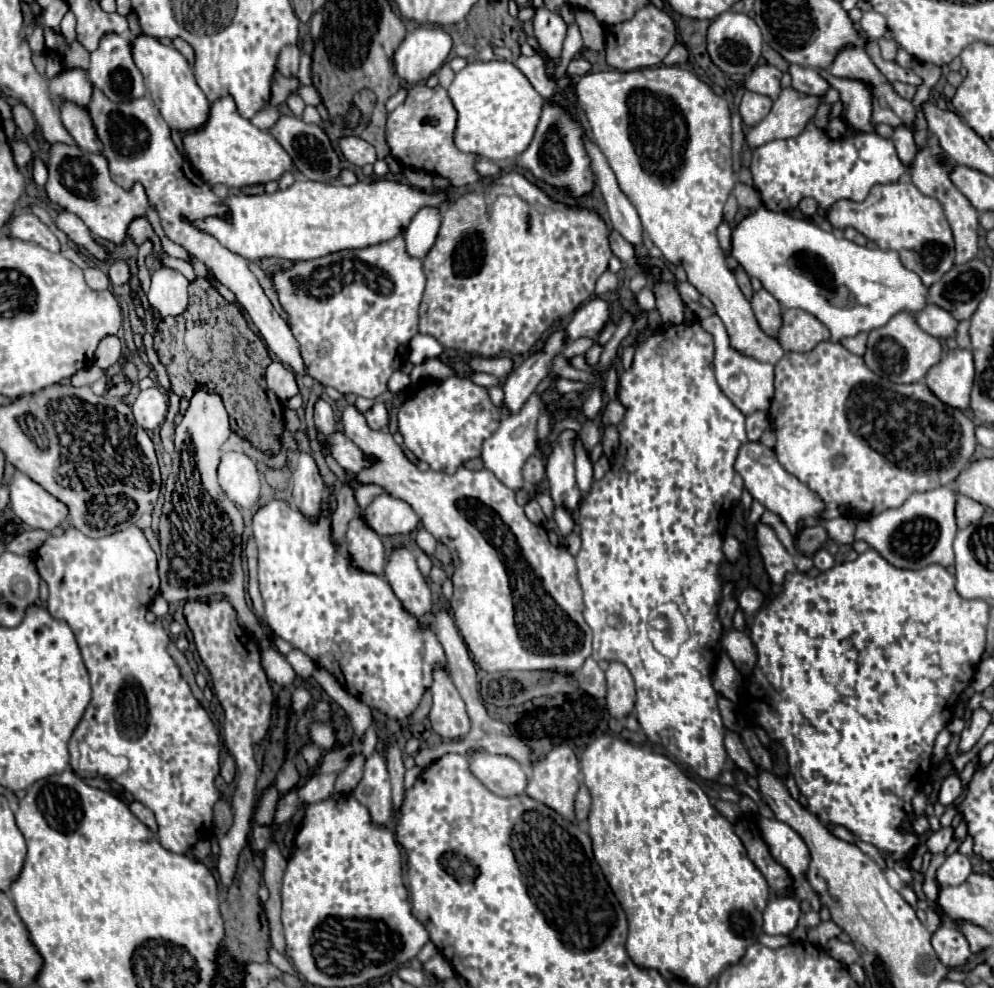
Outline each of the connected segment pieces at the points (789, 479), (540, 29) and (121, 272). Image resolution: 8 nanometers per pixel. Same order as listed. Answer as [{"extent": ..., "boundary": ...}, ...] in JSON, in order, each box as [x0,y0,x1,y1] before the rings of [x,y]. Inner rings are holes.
[{"extent":[734,443,824,539],"boundary":[[[746,443],[736,457],[734,469],[744,479],[744,487],[748,489],[748,493],[756,501],[760,501],[766,509],[782,517],[782,521],[786,523],[794,539],[798,534],[798,521],[806,517],[816,517],[824,509],[824,503],[818,499],[818,495],[814,495],[806,485],[802,485],[794,475],[786,473],[786,469],[782,469],[782,465],[776,461],[774,451],[764,447],[762,443]],[[764,451],[766,451],[766,461],[768,461],[766,465],[760,463],[760,455]]]},{"extent":[534,9,566,63],"boundary":[[[546,9],[542,19],[534,19],[534,33],[542,51],[546,51],[548,57],[552,57],[554,63],[558,63],[564,33],[566,33],[566,23],[558,19],[558,13]]]},{"extent":[110,261,132,285],"boundary":[[[114,261],[110,267],[110,281],[112,285],[126,285],[130,281],[132,273],[130,273],[130,265],[126,261]]]}]

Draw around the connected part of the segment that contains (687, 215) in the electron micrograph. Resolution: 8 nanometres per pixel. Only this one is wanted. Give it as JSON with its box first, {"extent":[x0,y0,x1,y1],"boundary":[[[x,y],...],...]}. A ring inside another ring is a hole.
{"extent":[572,67,784,363],"boundary":[[[646,67],[634,71],[612,69],[586,73],[572,85],[572,93],[576,109],[582,111],[586,125],[590,125],[592,139],[606,155],[622,193],[636,207],[644,231],[662,251],[664,259],[672,265],[682,265],[688,281],[714,303],[716,315],[726,325],[734,349],[758,361],[778,363],[784,351],[776,339],[764,335],[764,331],[758,327],[752,307],[742,295],[734,273],[726,267],[726,255],[716,239],[716,229],[722,223],[724,203],[734,187],[728,103],[692,71],[680,67]]]}

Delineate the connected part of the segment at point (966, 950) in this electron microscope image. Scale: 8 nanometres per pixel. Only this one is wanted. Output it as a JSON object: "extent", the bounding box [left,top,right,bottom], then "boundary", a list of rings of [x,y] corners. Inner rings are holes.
{"extent":[932,923,972,967],"boundary":[[[944,923],[932,935],[932,947],[946,967],[964,965],[972,953],[970,945],[968,945],[966,937],[960,933],[960,929],[956,929],[954,925],[948,925],[948,923]]]}

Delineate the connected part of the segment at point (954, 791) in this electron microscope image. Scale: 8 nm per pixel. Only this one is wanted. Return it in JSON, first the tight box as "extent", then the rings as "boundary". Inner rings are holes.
{"extent":[938,775,962,807],"boundary":[[[958,775],[946,777],[944,783],[942,783],[942,789],[940,789],[940,793],[938,793],[938,801],[940,801],[944,807],[948,807],[948,805],[956,803],[956,799],[958,799],[960,795],[962,795],[962,781],[960,781],[960,777],[958,777]]]}

